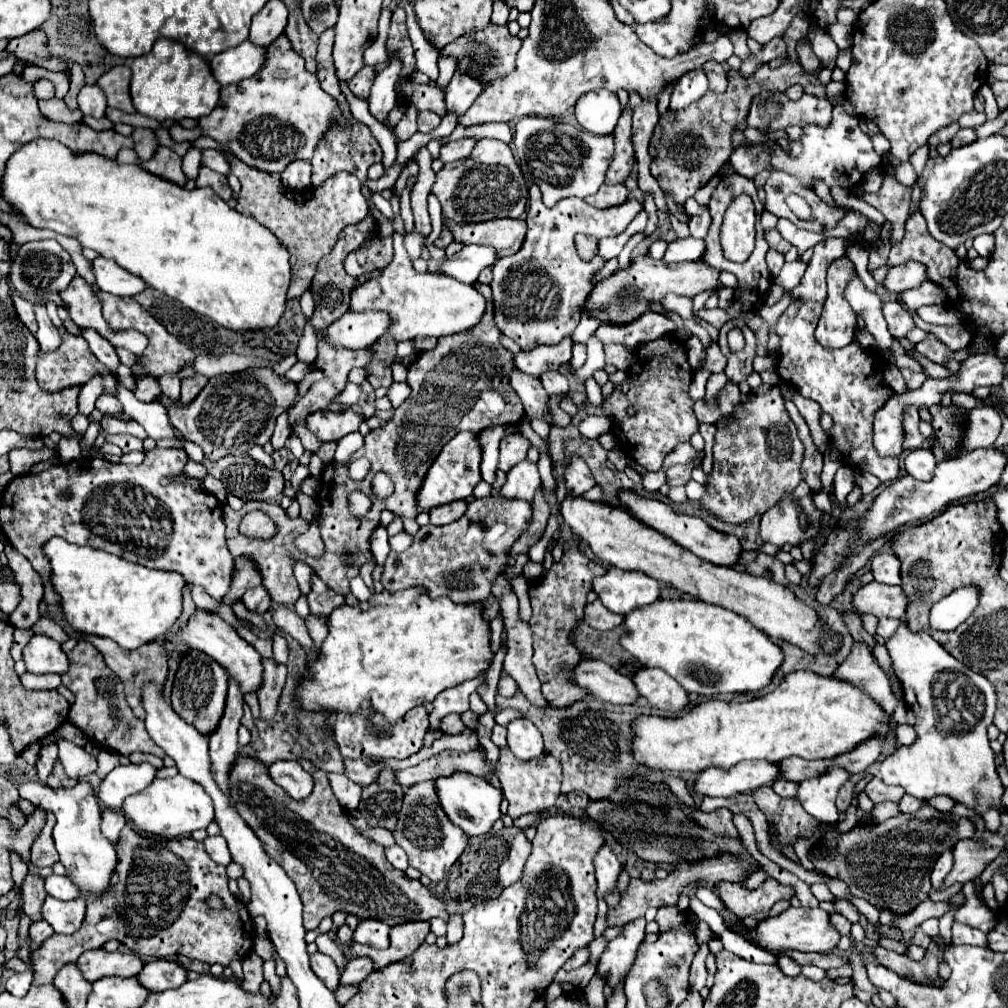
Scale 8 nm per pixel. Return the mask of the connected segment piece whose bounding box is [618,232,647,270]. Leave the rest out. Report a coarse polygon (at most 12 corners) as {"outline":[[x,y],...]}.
{"outline":[[645,232],[635,234],[618,256],[620,270],[629,268],[635,248],[647,238]]}

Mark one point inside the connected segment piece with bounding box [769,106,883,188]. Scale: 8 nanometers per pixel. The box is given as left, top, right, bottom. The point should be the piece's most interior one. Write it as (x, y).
(841, 154)

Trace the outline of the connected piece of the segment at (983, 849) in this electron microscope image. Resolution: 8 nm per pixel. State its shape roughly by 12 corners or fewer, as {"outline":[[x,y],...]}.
{"outline":[[959,840],[953,868],[941,884],[971,882],[999,856],[1005,840]]}

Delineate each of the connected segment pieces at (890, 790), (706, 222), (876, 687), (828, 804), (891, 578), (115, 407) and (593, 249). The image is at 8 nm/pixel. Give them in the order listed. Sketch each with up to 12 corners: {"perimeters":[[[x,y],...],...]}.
{"perimeters":[[[869,780],[865,794],[875,802],[899,802],[905,790]],[[709,212],[693,216],[689,230],[693,238],[705,238],[711,226]],[[867,646],[833,676],[859,686],[893,718],[899,698]],[[841,766],[801,782],[797,798],[817,820],[837,824]],[[893,552],[871,558],[877,582],[901,584],[899,560]],[[102,393],[95,408],[103,414],[122,414],[116,397]],[[577,236],[577,250],[583,260],[597,256],[597,240]]]}

